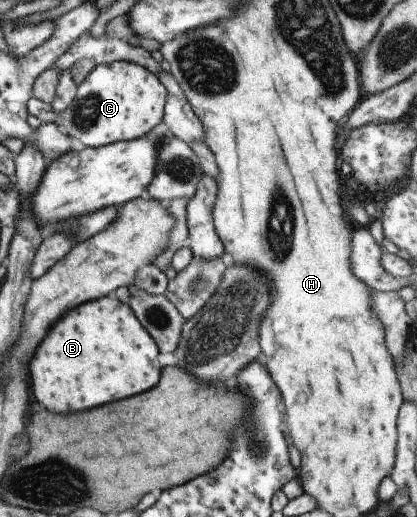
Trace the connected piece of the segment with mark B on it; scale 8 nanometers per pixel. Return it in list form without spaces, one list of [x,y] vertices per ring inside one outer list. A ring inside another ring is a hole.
[[[112,294],[82,303],[54,323],[54,327],[30,359],[32,397],[52,411],[78,413],[106,401],[118,401],[138,395],[158,383],[161,369],[158,366],[158,353],[154,340],[142,329],[128,304],[120,302]]]

